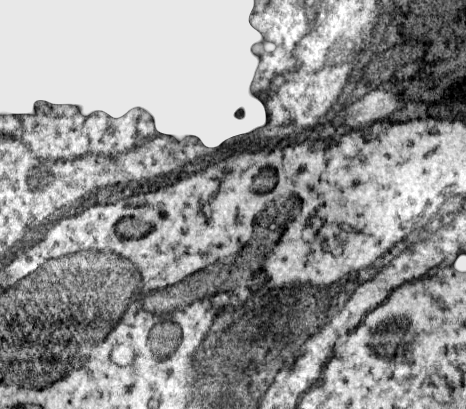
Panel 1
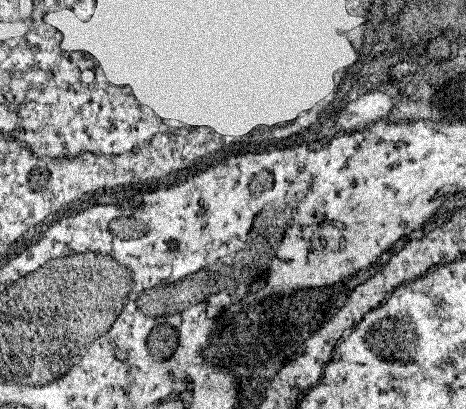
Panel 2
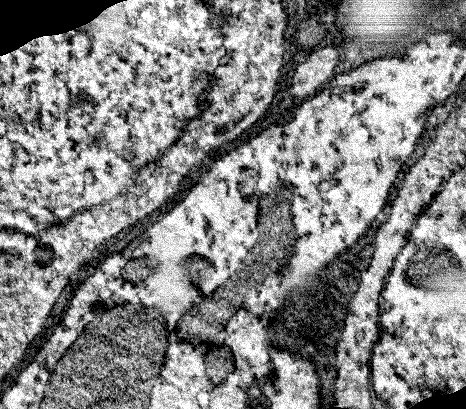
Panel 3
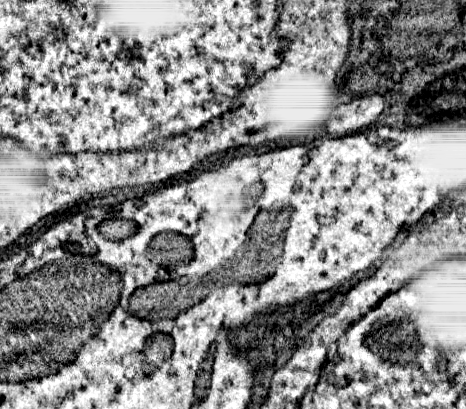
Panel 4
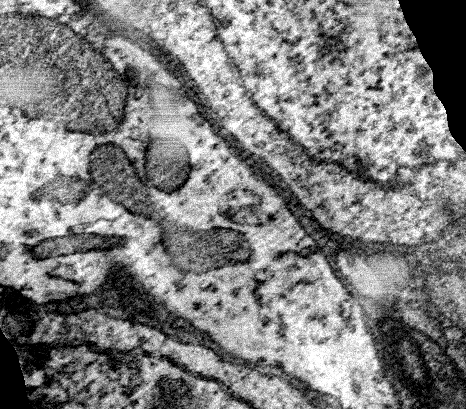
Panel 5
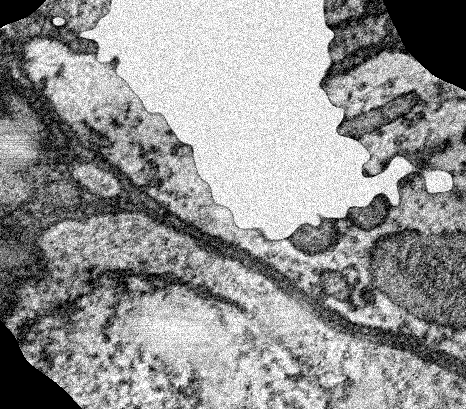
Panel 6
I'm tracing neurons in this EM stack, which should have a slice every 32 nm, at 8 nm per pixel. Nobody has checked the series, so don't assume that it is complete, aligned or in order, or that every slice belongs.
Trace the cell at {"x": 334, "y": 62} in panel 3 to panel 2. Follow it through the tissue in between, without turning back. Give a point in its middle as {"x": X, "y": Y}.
{"x": 376, "y": 105}

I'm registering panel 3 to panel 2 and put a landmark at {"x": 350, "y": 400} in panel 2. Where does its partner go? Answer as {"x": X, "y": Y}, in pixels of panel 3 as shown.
{"x": 416, "y": 341}

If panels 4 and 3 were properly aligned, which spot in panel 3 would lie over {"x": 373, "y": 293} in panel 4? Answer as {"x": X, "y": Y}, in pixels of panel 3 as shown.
{"x": 396, "y": 233}

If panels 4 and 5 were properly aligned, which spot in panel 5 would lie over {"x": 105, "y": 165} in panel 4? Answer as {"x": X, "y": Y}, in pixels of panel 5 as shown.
{"x": 219, "y": 71}

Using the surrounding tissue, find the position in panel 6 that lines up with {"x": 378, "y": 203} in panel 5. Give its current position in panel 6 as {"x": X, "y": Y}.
{"x": 95, "y": 249}

